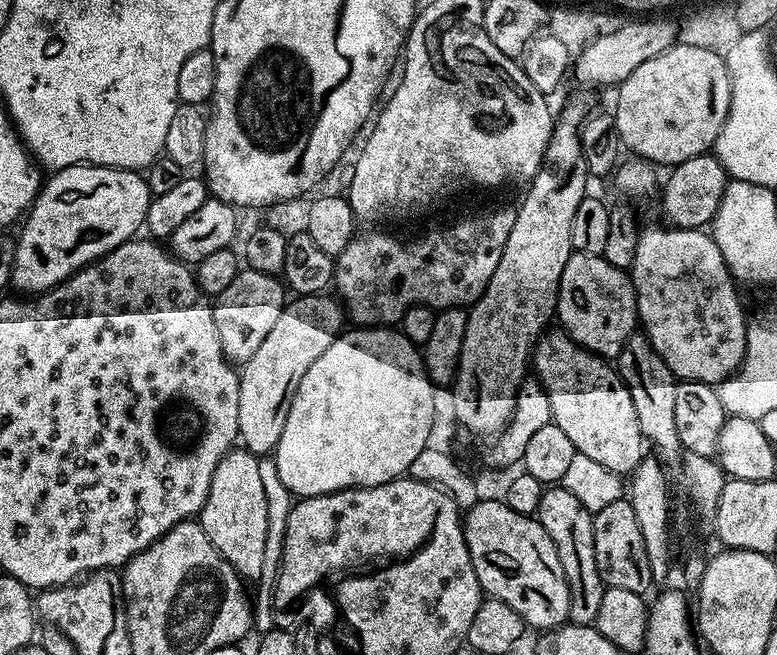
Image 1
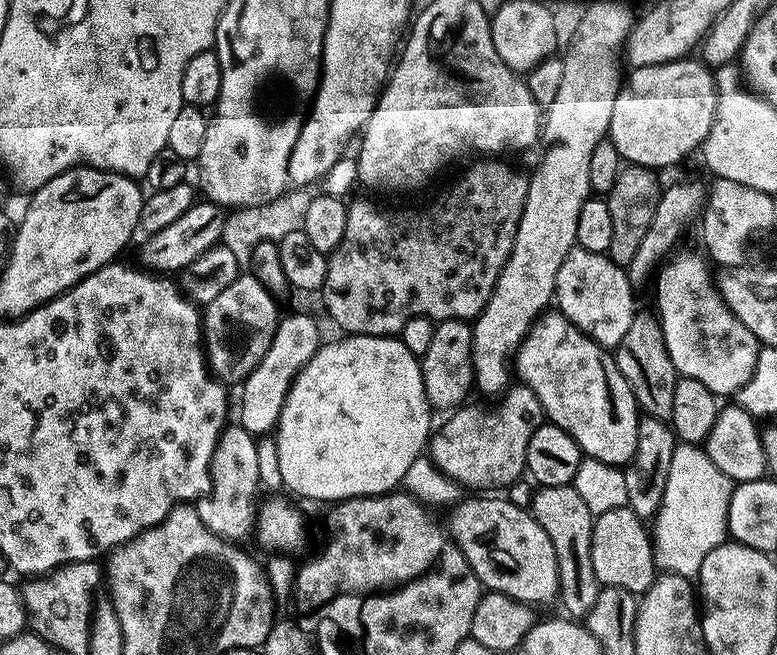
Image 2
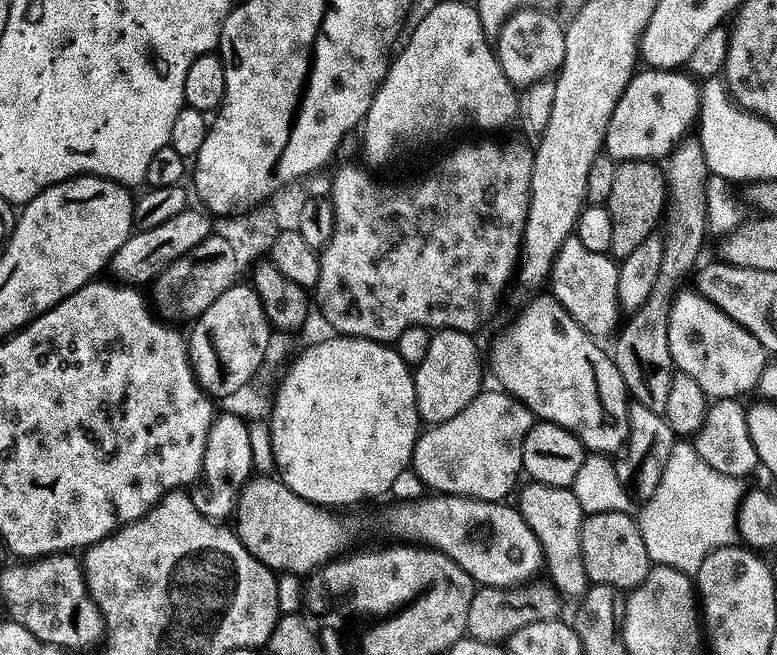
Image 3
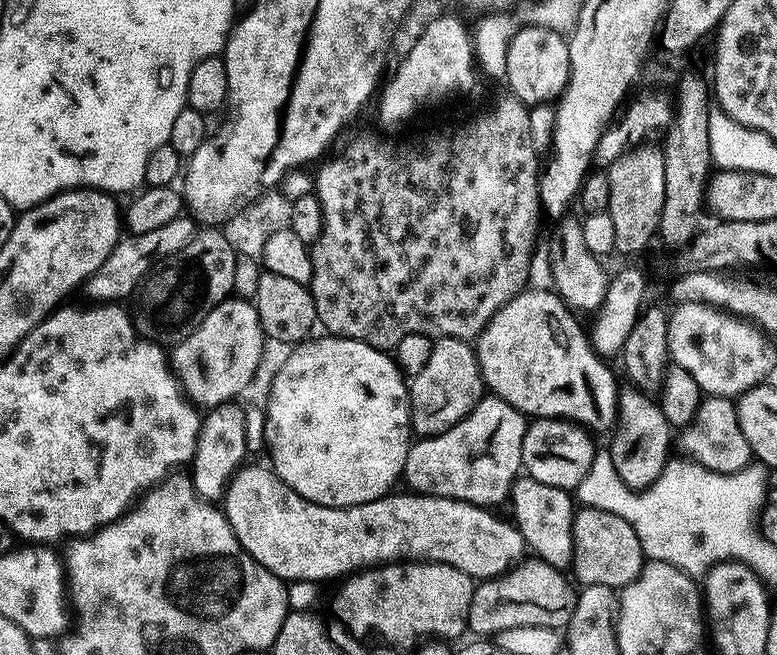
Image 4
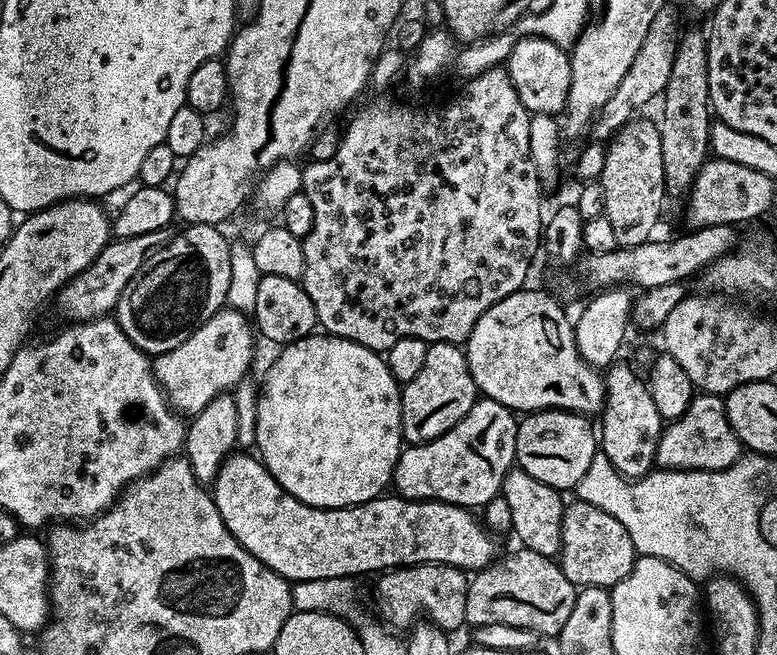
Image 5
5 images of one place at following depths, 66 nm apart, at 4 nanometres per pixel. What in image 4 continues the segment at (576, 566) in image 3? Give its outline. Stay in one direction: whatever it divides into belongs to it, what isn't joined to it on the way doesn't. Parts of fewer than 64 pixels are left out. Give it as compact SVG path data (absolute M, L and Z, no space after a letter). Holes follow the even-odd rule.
M524 474L512 483L511 504L511 519L522 534L527 547L536 551L533 552L535 559L545 560L559 570L571 569L574 500L569 489L546 486L546 482L538 482L534 477Z

